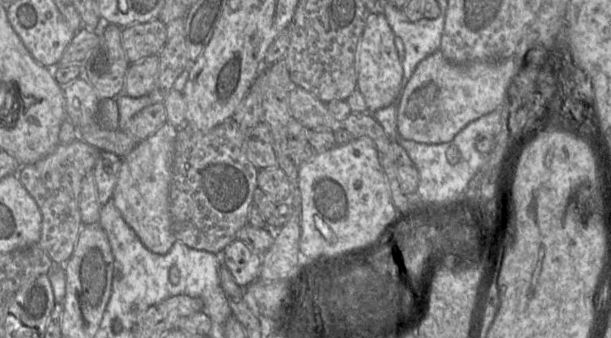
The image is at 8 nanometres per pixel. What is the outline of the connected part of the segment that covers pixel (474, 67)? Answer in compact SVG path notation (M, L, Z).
M438 50L417 65L403 89L397 105L397 131L403 139L417 143L442 144L451 142L470 122L489 114L503 104L515 76L515 53L503 60L453 63Z

